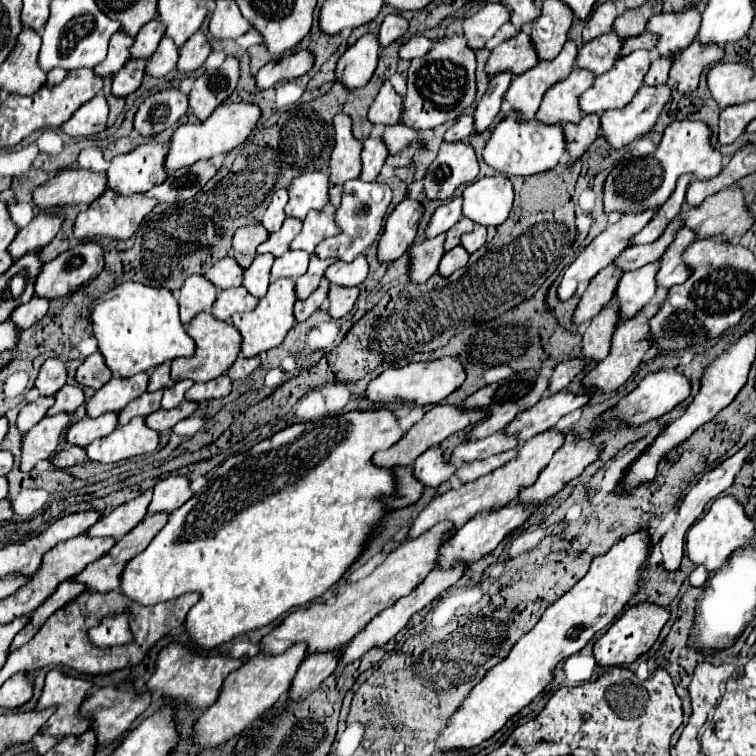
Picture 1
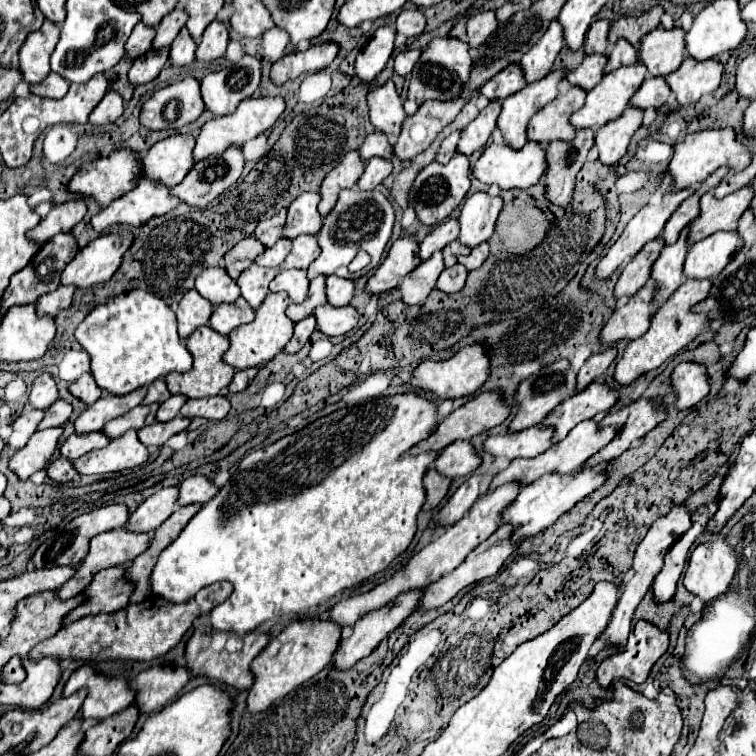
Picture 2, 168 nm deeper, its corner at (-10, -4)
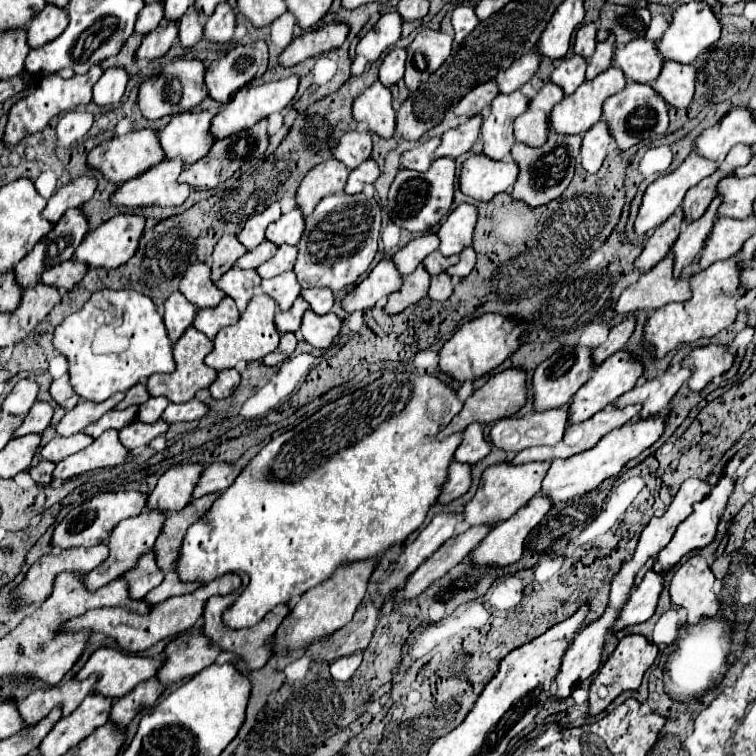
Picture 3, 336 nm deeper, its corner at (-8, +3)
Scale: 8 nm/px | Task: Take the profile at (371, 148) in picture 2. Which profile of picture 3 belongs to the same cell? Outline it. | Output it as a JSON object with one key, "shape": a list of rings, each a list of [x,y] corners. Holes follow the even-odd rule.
{"shape":[[[352,130],[352,132],[346,132],[346,136],[342,136],[338,140],[336,148],[332,150],[332,156],[336,160],[340,160],[348,170],[354,170],[366,158],[370,158],[370,152],[372,152],[372,136],[370,136],[370,132]]]}

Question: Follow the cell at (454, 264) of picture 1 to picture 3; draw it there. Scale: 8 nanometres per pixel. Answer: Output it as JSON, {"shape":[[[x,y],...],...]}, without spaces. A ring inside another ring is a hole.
{"shape":[[[442,272],[438,276],[432,276],[430,280],[430,290],[428,290],[428,298],[436,300],[436,302],[444,302],[446,298],[450,298],[452,292],[452,280]]]}

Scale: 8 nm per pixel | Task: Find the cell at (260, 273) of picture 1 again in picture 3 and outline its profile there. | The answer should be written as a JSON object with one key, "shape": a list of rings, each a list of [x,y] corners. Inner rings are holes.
{"shape":[[[230,268],[218,282],[216,286],[230,298],[234,298],[238,310],[242,312],[250,298],[254,296],[254,290],[260,284],[260,276],[256,270],[240,270],[240,268]]]}

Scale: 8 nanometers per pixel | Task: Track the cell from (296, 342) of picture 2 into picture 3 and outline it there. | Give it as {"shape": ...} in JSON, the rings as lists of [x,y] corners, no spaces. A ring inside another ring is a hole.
{"shape":[[[282,334],[278,348],[270,356],[266,356],[262,362],[266,366],[278,366],[294,352],[294,348],[296,348],[296,336],[294,334]]]}

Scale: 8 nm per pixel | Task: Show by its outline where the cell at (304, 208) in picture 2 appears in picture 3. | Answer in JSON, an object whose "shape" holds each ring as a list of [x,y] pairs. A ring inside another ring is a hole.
{"shape":[[[294,208],[292,212],[284,214],[278,222],[274,222],[266,228],[266,240],[276,246],[282,246],[282,244],[296,246],[304,228],[306,228],[306,222],[304,222],[302,214],[298,212],[298,208]]]}

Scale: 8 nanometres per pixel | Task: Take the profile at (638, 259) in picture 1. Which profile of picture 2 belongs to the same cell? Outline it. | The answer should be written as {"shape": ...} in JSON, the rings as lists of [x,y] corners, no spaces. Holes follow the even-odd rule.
{"shape":[[[744,187],[736,193],[730,193],[724,199],[714,199],[714,195],[704,193],[700,199],[700,213],[688,223],[688,247],[696,241],[716,233],[716,231],[734,231],[740,215],[748,209],[752,199],[752,189]]]}

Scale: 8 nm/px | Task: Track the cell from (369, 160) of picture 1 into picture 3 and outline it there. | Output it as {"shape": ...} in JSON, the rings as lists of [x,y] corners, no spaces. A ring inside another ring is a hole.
{"shape":[[[364,160],[356,170],[350,170],[350,176],[348,176],[348,182],[344,186],[344,192],[346,194],[360,194],[364,184],[374,184],[376,178],[380,174],[380,168],[374,160]]]}

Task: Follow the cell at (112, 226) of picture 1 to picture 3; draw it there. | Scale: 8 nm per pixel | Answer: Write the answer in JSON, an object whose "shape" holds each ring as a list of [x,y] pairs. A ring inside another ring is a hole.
{"shape":[[[182,158],[162,160],[134,180],[124,182],[112,196],[114,204],[146,208],[146,206],[180,206],[190,192],[188,184],[180,184],[178,176],[184,170]]]}

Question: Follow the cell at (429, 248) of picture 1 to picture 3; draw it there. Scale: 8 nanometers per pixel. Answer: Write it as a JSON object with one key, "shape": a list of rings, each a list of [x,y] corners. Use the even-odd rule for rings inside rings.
{"shape":[[[418,266],[410,276],[404,278],[402,288],[396,294],[388,296],[388,302],[384,306],[388,316],[396,316],[402,310],[406,310],[412,304],[418,304],[422,298],[428,294],[428,284],[430,284],[430,274],[426,274],[424,266]]]}

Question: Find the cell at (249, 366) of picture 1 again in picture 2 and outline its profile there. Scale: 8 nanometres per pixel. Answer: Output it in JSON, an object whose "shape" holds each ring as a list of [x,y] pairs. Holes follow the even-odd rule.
{"shape":[[[252,367],[252,369],[240,369],[236,371],[232,383],[230,383],[230,393],[236,393],[236,391],[244,391],[248,387],[248,383],[256,377],[256,373],[260,371],[260,367]]]}

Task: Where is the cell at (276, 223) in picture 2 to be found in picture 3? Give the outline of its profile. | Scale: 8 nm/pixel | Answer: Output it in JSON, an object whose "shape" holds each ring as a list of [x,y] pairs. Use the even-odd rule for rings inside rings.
{"shape":[[[274,202],[272,206],[268,206],[262,214],[256,214],[252,218],[246,220],[242,232],[238,234],[238,240],[240,244],[246,248],[246,250],[252,250],[256,248],[262,240],[264,240],[264,230],[268,228],[270,222],[278,220],[280,218],[280,204]]]}

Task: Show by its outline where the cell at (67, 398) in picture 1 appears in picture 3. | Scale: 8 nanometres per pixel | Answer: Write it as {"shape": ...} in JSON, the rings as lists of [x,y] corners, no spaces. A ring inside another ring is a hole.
{"shape":[[[36,402],[30,408],[30,412],[24,416],[22,424],[14,430],[14,438],[26,436],[26,434],[42,434],[46,430],[46,426],[50,424],[52,414],[54,414],[54,406],[52,404]]]}

